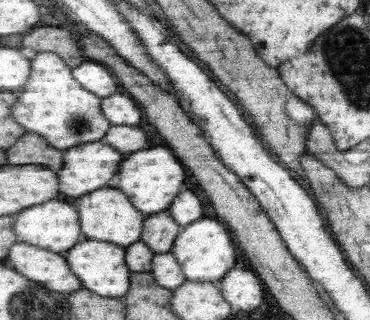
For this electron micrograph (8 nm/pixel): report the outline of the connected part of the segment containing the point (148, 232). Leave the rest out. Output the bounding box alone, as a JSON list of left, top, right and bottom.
[140,211,184,253]

